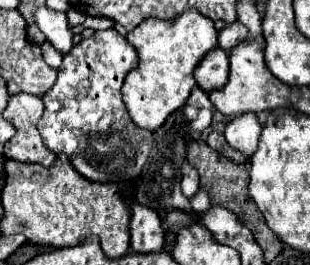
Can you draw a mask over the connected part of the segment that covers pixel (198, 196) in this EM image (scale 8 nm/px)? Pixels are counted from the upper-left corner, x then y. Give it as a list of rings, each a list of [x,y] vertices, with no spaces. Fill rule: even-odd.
[[[199,189],[189,201],[191,201],[191,207],[193,207],[195,213],[205,213],[211,207],[209,205],[209,199],[207,199],[207,193],[203,189]]]

